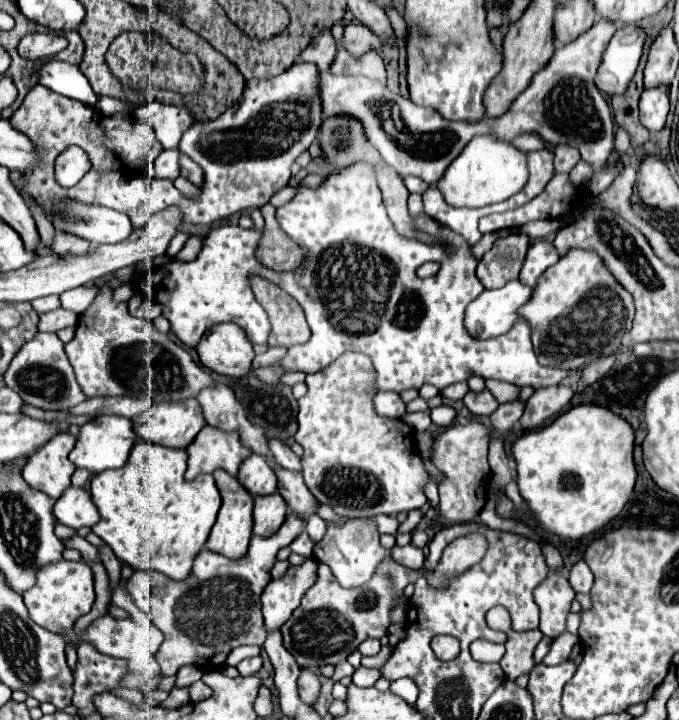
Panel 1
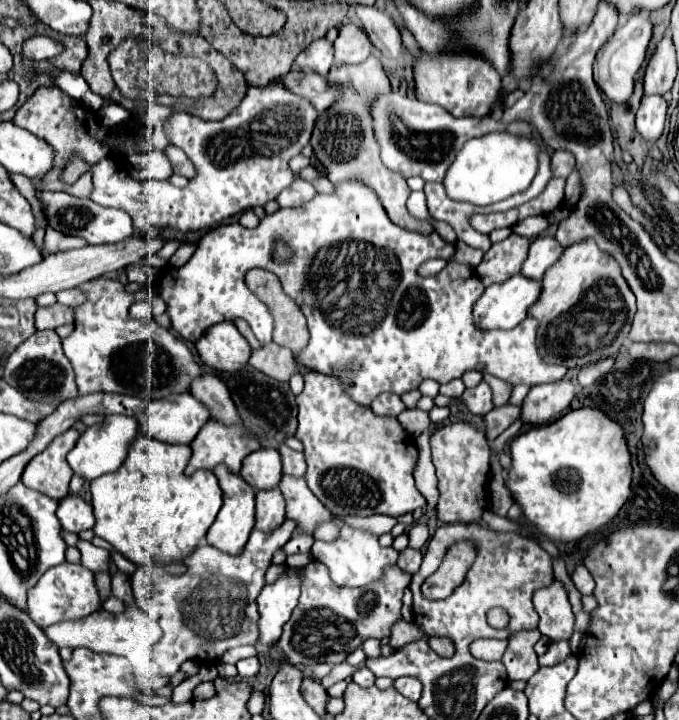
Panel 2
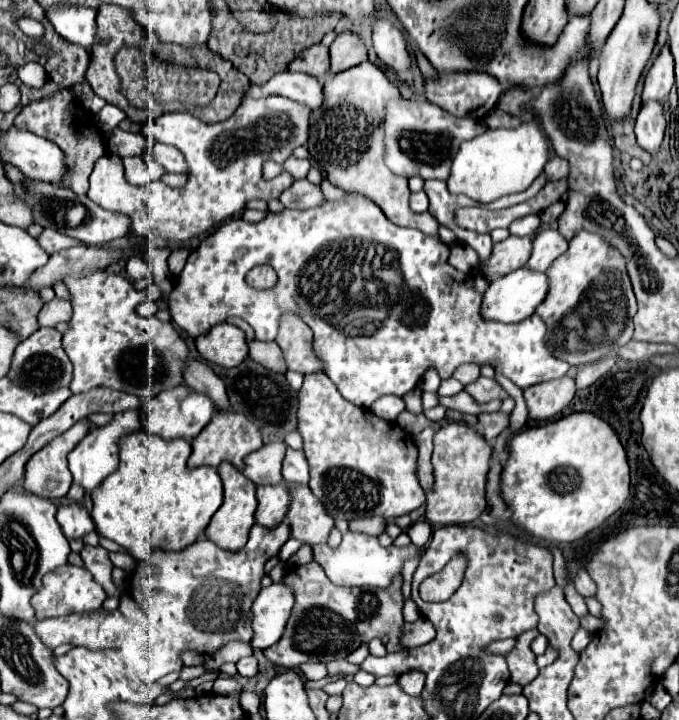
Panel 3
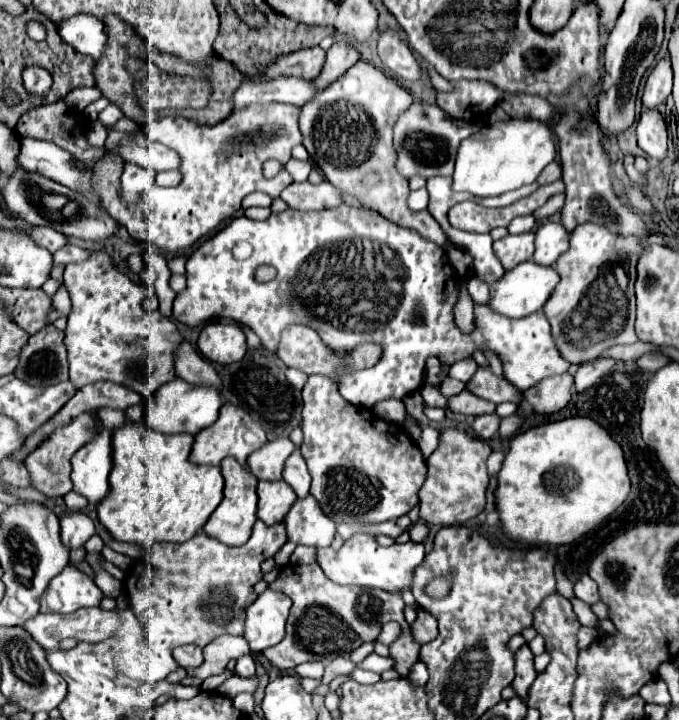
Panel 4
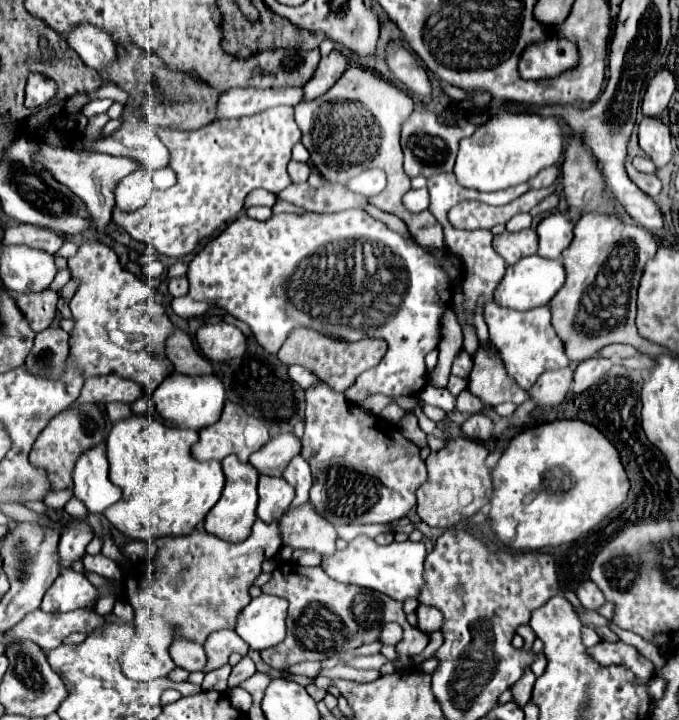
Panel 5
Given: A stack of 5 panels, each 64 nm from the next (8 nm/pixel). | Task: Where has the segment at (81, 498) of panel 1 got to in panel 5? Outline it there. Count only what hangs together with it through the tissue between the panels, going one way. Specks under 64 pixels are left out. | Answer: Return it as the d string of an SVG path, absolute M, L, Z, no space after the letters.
M86 522L68 524L64 534L60 536L60 544L58 544L60 570L72 568L72 564L82 558L84 548L88 546L88 542L92 538L94 538L94 532L92 532L92 528Z

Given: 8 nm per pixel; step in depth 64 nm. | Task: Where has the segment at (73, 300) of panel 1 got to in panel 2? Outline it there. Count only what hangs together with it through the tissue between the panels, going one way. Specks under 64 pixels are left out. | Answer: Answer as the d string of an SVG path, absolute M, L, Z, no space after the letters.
M72 288L72 290L60 290L60 292L56 294L56 298L58 298L60 304L66 304L66 306L70 306L70 308L82 304L82 300L84 300L84 296L80 294L80 290L76 290L76 288Z

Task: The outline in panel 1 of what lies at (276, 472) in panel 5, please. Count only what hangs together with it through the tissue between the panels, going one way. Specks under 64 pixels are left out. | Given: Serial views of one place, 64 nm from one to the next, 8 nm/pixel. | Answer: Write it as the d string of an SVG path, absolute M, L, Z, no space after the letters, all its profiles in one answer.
M252 454L240 466L238 480L254 494L272 494L276 492L276 472L264 454Z

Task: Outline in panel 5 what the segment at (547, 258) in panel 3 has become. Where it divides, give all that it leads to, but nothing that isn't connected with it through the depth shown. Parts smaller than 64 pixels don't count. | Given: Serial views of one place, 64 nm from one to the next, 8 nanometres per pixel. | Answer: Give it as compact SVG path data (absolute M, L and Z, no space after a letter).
M554 210L550 216L542 218L542 222L536 228L540 238L540 256L558 258L562 250L572 242L574 238L574 222L570 220L568 210Z

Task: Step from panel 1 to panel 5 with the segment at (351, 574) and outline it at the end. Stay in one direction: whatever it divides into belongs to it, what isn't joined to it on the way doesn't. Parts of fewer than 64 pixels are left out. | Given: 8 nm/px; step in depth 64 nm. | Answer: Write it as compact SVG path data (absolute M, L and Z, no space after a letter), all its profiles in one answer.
M358 536L348 544L348 548L336 552L334 556L324 556L322 570L338 582L364 586L382 592L398 602L406 602L408 598L418 598L420 590L424 588L424 578L422 578L424 558L426 558L426 548L422 542L406 540L406 542L392 542L388 546L380 546L368 536Z

